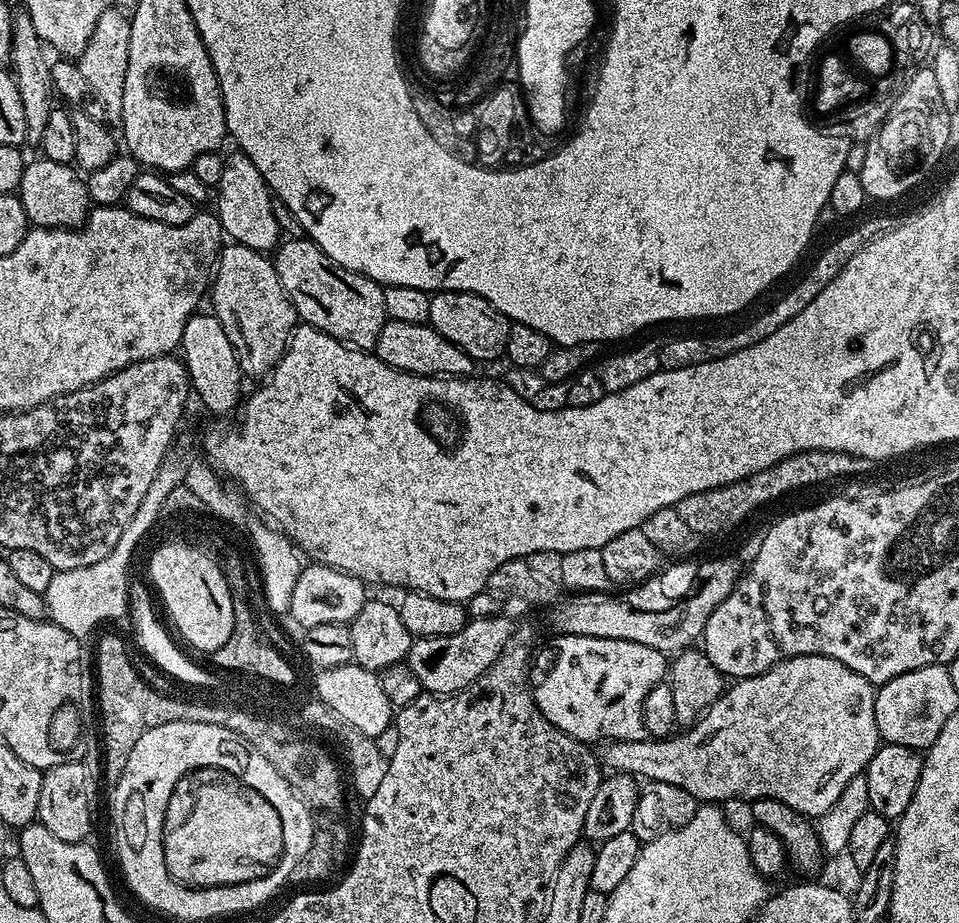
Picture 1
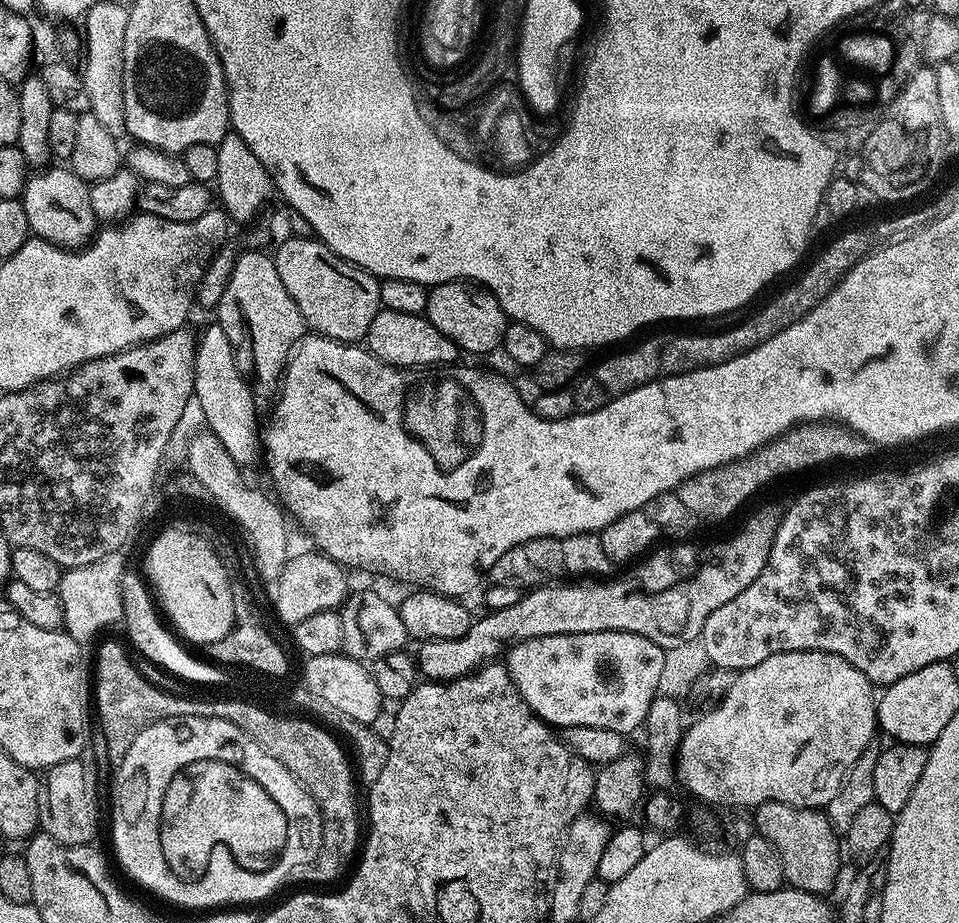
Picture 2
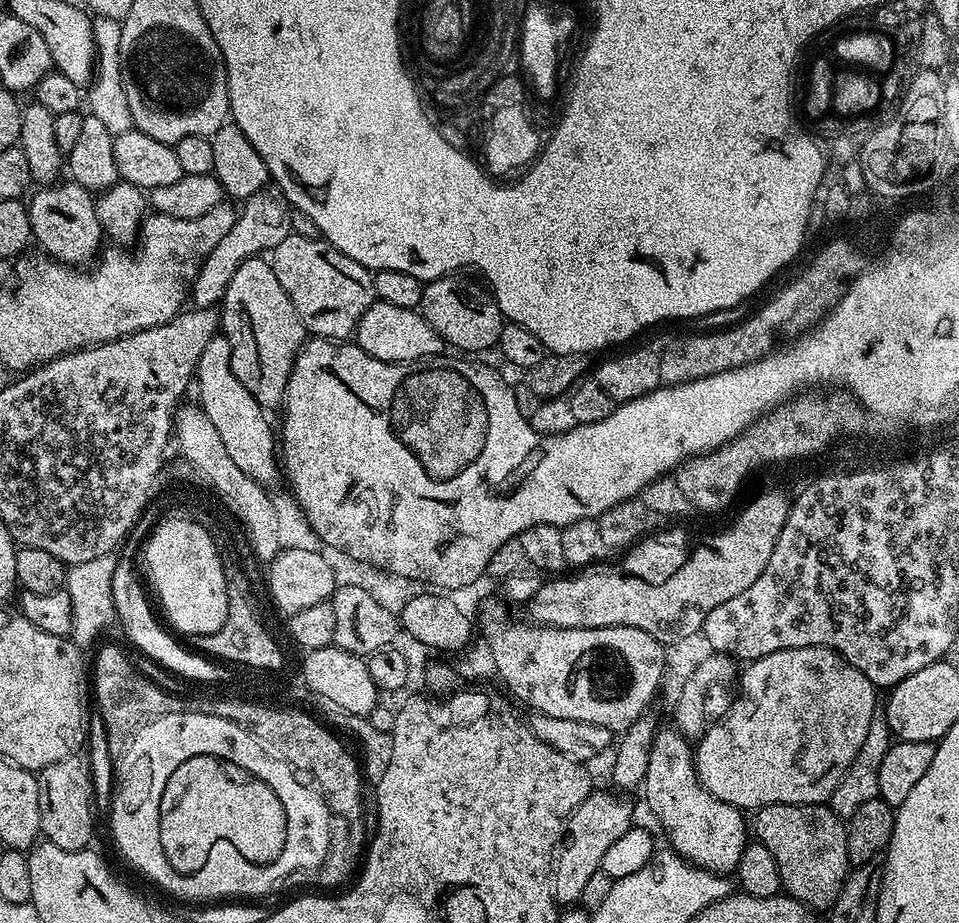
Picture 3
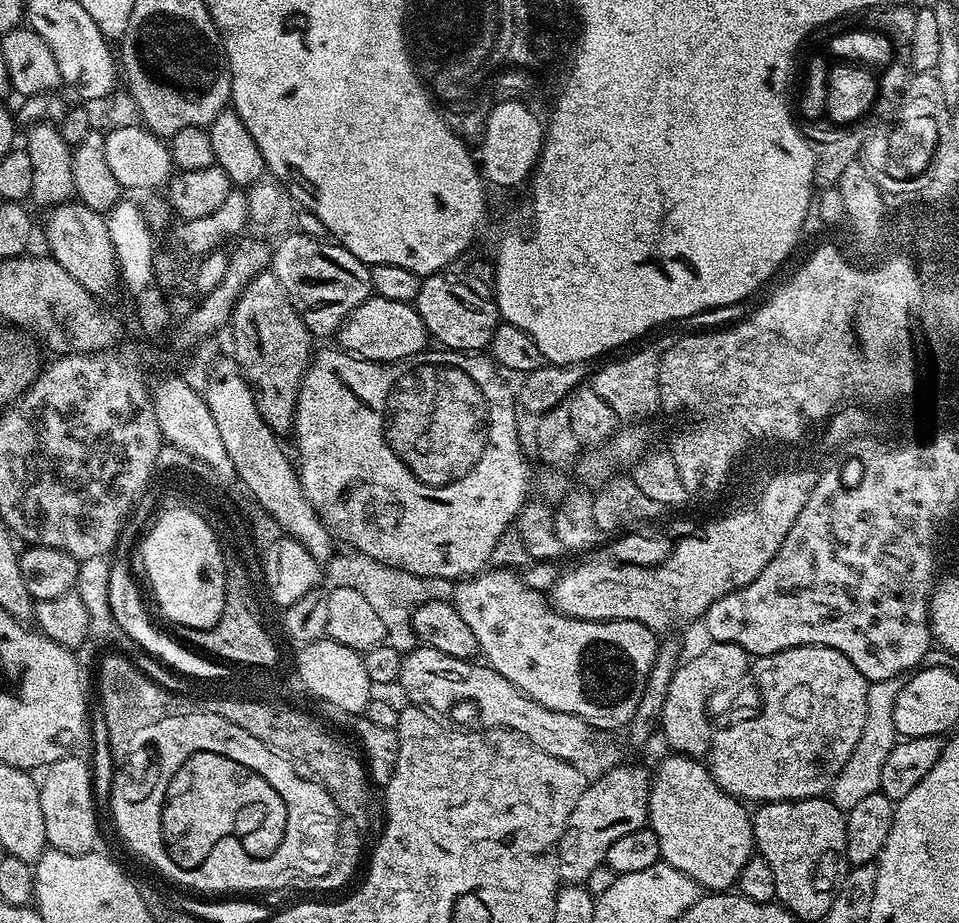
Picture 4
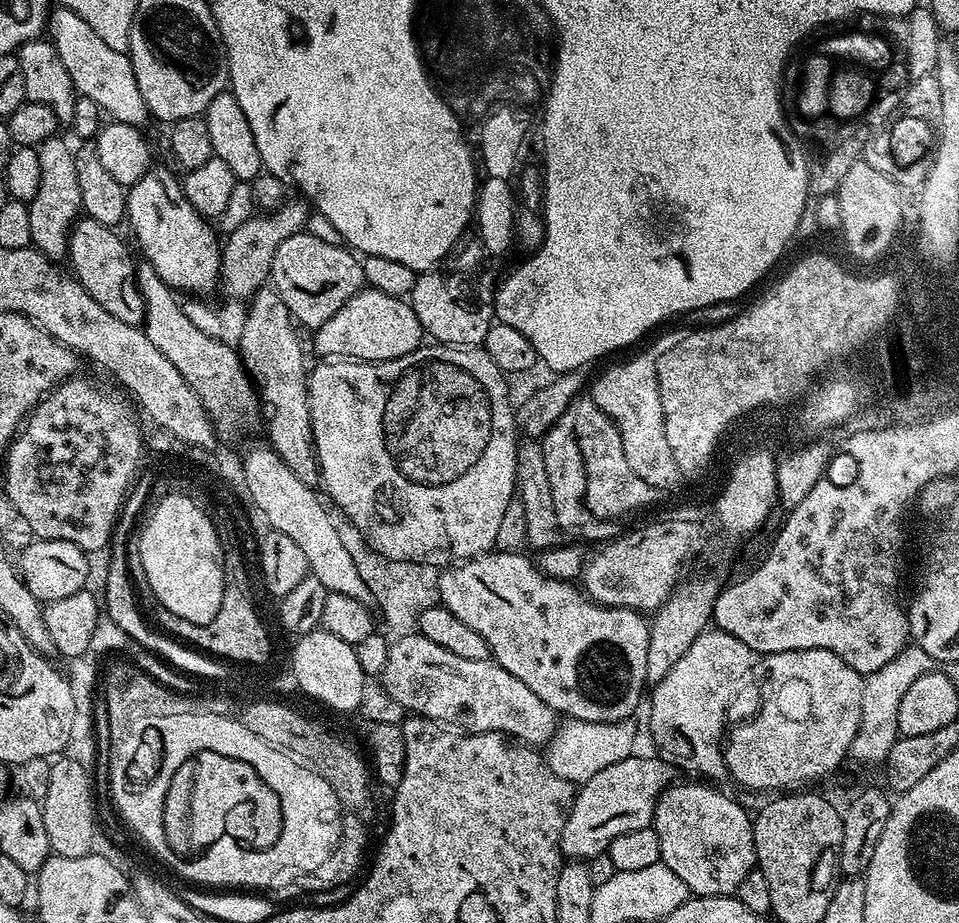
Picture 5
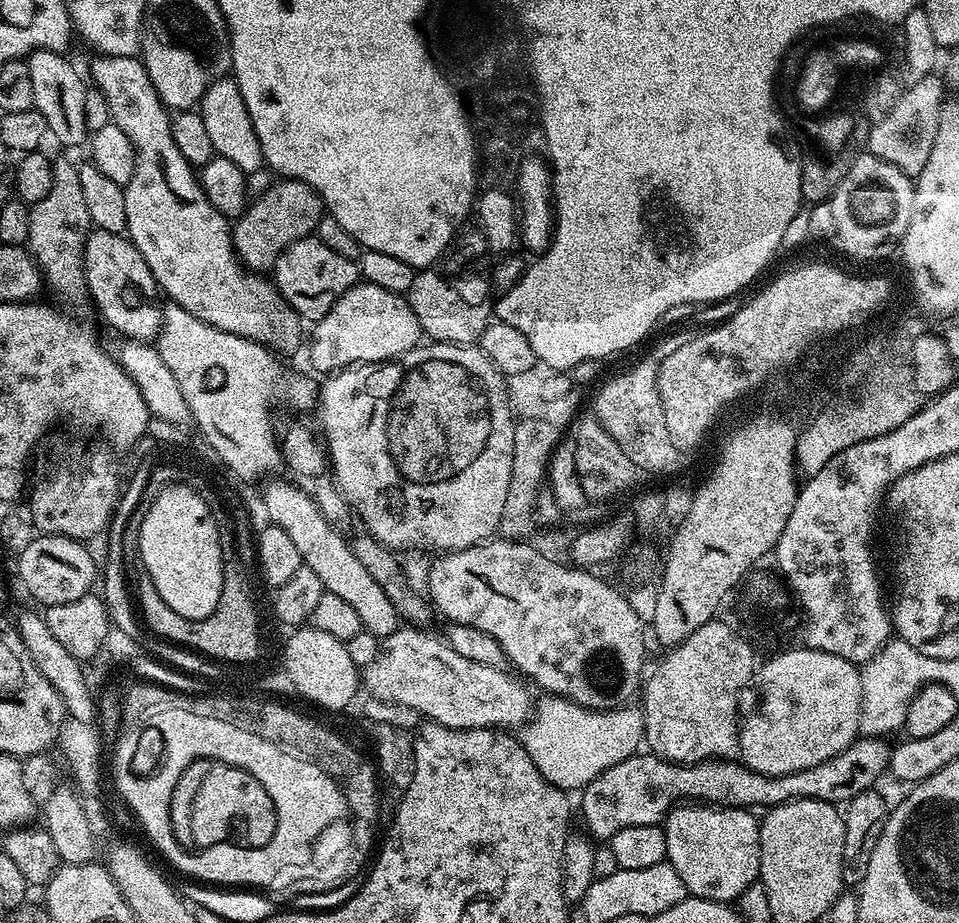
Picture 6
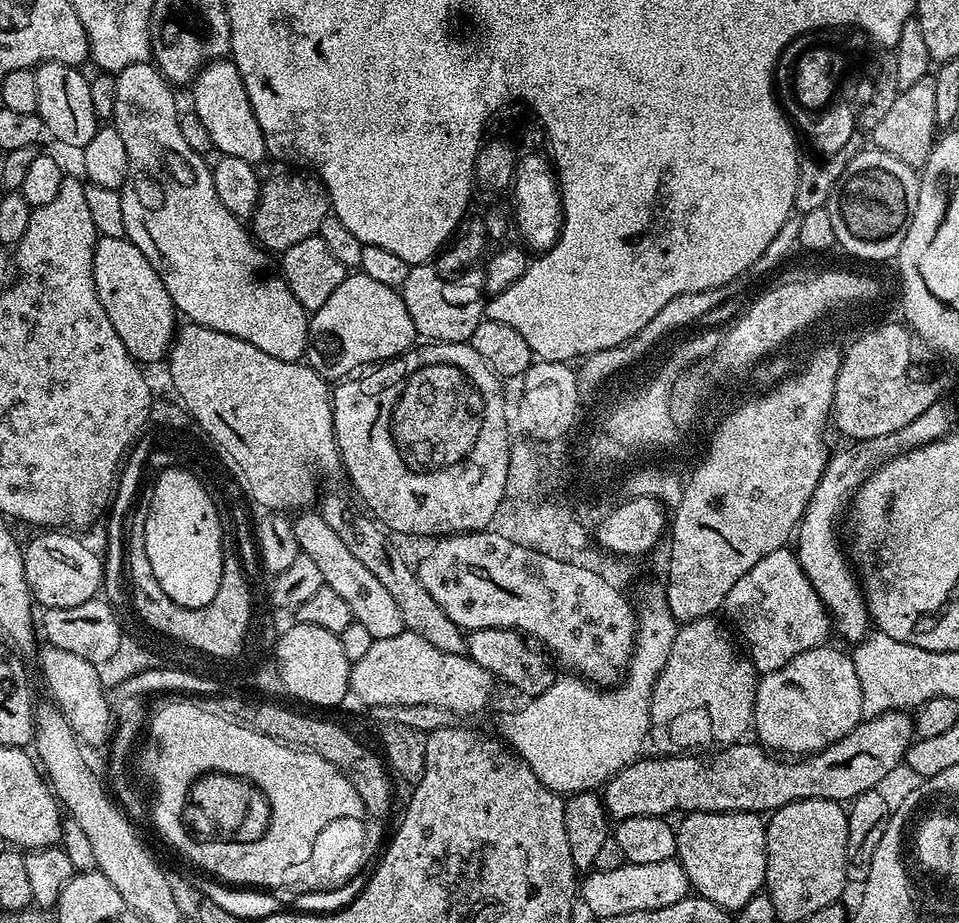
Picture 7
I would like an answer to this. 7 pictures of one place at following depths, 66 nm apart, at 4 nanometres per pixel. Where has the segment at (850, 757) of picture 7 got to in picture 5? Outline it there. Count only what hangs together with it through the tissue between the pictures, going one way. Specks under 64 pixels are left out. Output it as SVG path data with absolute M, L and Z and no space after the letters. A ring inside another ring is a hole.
M633 754L622 758L622 762L614 762L614 766L606 766L606 770L598 770L594 778L579 785L576 799L572 801L572 809L568 811L560 839L560 851L565 857L581 862L590 861L596 856L605 855L610 842L614 842L614 838L620 837L621 834L631 834L633 830L652 827L658 798L661 792L677 779L676 773L678 772L667 759L659 755L656 755L657 757L640 755Z

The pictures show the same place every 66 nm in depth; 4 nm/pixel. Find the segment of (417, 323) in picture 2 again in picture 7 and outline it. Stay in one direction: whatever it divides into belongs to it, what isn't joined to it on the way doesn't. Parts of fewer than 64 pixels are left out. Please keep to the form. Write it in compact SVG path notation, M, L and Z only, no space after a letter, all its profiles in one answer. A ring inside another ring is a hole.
M356 270L345 275L342 286L326 298L319 310L311 313L306 363L325 380L339 382L357 370L367 369L408 351L417 340L414 322L410 322L410 310L406 310L406 302L399 291L382 286L382 282L374 282L374 278Z

